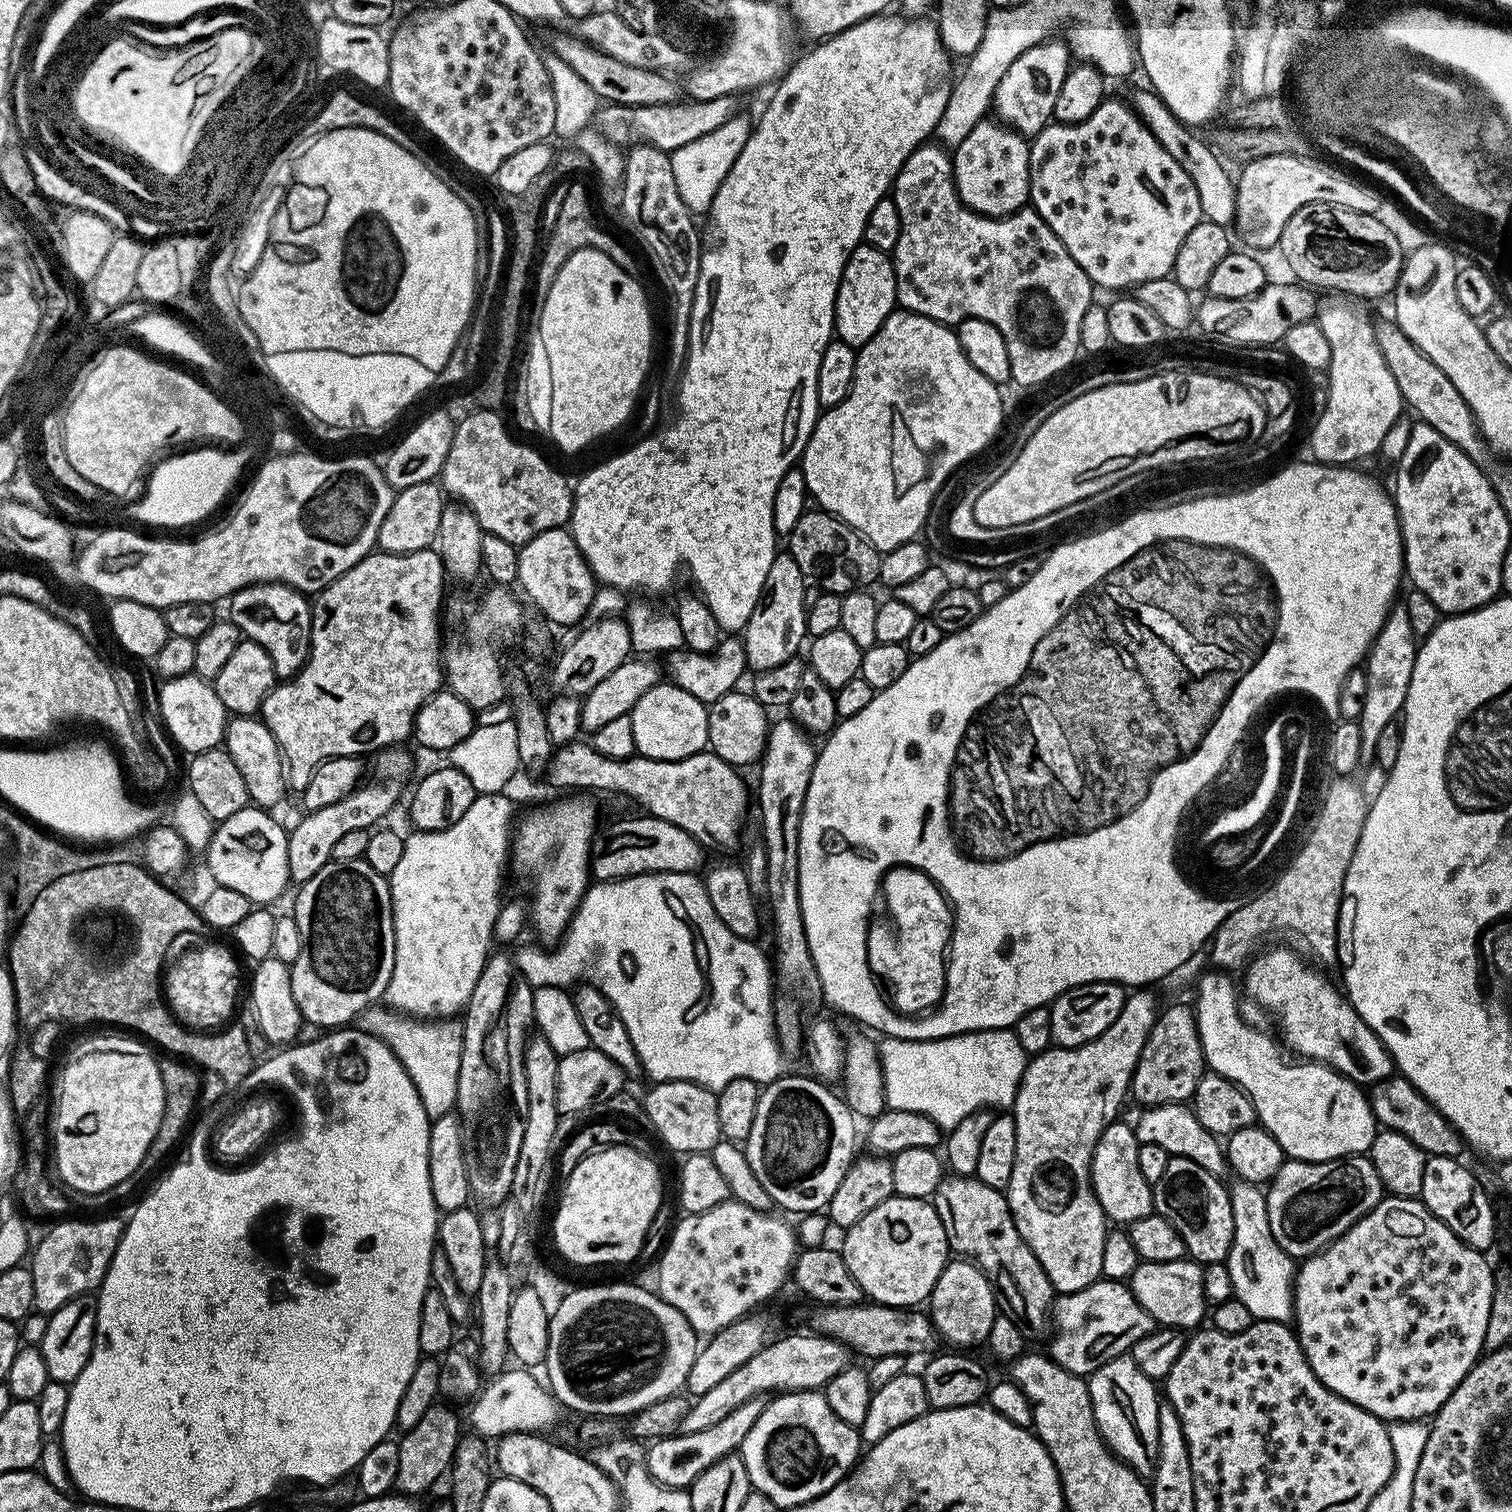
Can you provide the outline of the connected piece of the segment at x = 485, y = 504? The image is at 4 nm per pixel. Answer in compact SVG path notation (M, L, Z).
M472 410L452 429L450 454L438 477L445 493L473 512L484 532L523 546L542 530L563 528L572 519L573 485L528 444L519 444L504 429L500 412Z

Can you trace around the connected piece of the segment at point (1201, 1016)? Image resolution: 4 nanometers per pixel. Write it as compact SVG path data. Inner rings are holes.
M1220 970L1205 971L1194 988L1197 996L1194 1011L1205 1065L1244 1090L1254 1106L1259 1127L1267 1130L1278 1142L1278 1146L1282 1146L1285 1157L1293 1160L1322 1162L1367 1153L1376 1137L1378 1125L1365 1089L1352 1080L1348 1080L1342 1073L1335 1072L1327 1064L1319 1062L1291 1064L1290 1061L1284 1060L1285 1053L1275 1035L1267 1036L1266 1033L1251 1028L1240 1017L1240 1004L1236 1001L1238 984L1237 981L1235 984L1228 976L1231 975Z

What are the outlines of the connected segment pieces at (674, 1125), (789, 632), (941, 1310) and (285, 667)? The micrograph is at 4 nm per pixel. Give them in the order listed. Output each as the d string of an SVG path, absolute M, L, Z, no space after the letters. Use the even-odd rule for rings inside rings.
M665 1080L651 1085L653 1088L648 1093L643 1093L644 1109L648 1115L649 1125L664 1139L668 1148L673 1148L679 1154L708 1154L717 1143L722 1140L718 1126L718 1102L716 1092L695 1084L689 1080Z
M777 551L774 562L770 562L770 570L766 574L764 588L760 591L760 600L754 606L754 614L750 614L748 625L742 630L748 667L753 673L770 670L770 666L782 666L782 662L801 651L800 643L806 640L806 609L803 604L805 585L802 570L798 570L798 562L794 562L788 551Z
M954 1258L943 1268L942 1274L935 1283L934 1290L928 1299L928 1313L932 1318L932 1324L936 1327L937 1335L943 1341L945 1339L950 1343L948 1345L951 1347L959 1348L958 1346L970 1346L973 1343L981 1345L987 1341L990 1327L998 1315L996 1295L984 1272L976 1264L966 1258Z
M282 583L252 584L233 592L227 604L227 619L238 626L247 639L258 642L258 646L270 654L277 677L291 678L300 671L312 648L312 604L305 593Z

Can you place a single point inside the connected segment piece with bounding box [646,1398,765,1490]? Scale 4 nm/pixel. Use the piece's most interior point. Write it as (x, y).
(675, 1461)

